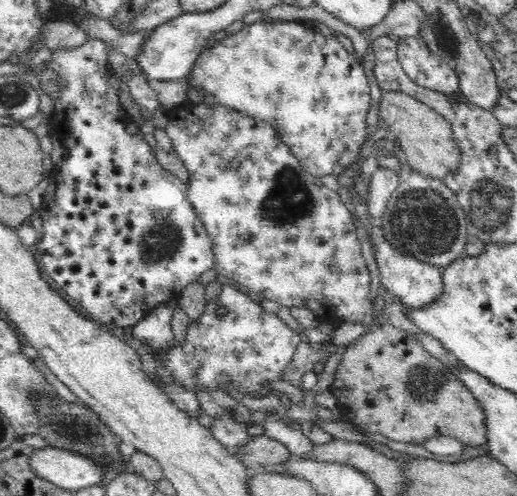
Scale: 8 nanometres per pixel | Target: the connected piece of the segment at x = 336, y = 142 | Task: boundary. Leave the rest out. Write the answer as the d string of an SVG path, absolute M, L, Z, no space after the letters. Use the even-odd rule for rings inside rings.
M256 21L253 24L244 25L241 30L232 35L226 35L220 42L218 41L214 47L207 47L203 50L203 53L196 59L190 74L186 80L189 82L191 89L198 87L202 89L205 94L212 94L218 104L227 106L234 110L238 110L245 115L258 117L266 121L270 126L276 129L276 132L280 135L282 142L288 146L293 155L304 165L304 168L308 170L310 174L314 176L328 176L328 174L334 174L339 178L343 178L345 183L349 185L361 183L361 166L360 163L364 160L364 156L356 163L359 156L359 150L362 148L367 138L370 138L372 129L367 126L367 116L370 110L370 85L364 75L364 69L360 65L361 61L357 60L346 48L336 39L336 36L330 37L330 35L324 36L318 33L314 29L308 29L304 22L300 21ZM346 168L358 170L359 176L354 180L346 178Z

